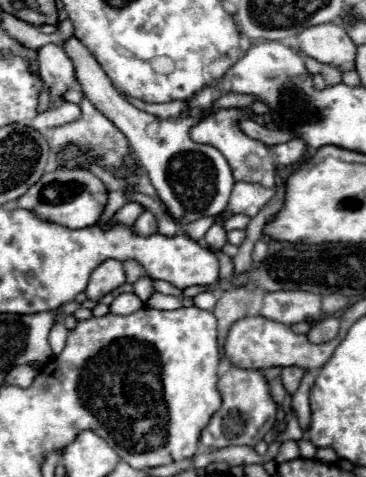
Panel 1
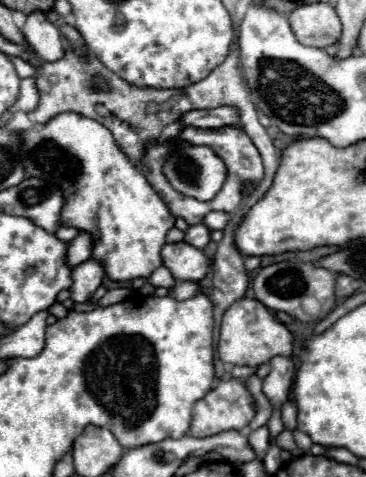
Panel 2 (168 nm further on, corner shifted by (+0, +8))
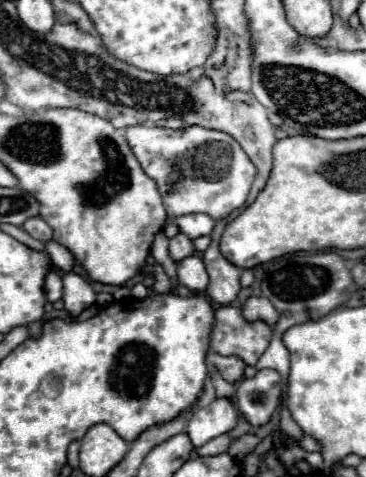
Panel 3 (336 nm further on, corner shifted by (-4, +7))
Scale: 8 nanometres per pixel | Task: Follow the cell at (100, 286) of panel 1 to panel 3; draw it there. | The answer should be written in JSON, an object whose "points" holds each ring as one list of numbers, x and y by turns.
{"points":[[78,273,64,275,64,307,72,315,80,315,84,309,96,303,96,293,90,283]]}

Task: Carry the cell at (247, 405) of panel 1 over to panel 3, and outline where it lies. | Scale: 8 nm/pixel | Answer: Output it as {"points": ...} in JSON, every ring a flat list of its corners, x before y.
{"points":[[216,397,210,405,198,407,192,413,192,419,188,423,188,437,194,447,200,447,218,435,230,433,236,427,238,417,240,413,232,399]]}

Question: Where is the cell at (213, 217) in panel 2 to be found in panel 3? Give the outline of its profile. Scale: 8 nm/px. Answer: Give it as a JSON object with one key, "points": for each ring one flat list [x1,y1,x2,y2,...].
{"points":[[204,213,184,215,184,217,176,217,176,219,168,219,168,221,174,221,180,227,180,231,192,239,202,237,202,235,210,235,214,229,214,219]]}

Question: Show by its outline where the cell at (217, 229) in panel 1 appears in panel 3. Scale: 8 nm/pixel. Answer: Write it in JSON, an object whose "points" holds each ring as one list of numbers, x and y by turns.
{"points":[[178,233,176,237,170,239,170,255,172,255,174,261,180,261,180,259,192,255,192,253,194,253,194,243,188,235]]}

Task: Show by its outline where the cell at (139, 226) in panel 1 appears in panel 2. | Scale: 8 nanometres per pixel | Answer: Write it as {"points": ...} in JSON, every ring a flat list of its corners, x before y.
{"points":[[64,112,60,116,54,116,52,120,48,120,48,124,42,124,38,128,30,128,30,130,20,130,18,132,20,136,20,160,24,160,24,170,30,178,42,178,42,180,48,180,48,182,54,182,62,192,64,192,64,208,60,212,60,224,62,226,72,226,80,232,88,232,92,236,92,258,94,260,100,260,100,264,104,264,104,272,110,280,114,282,128,282,128,280,136,280,136,278,148,278,158,266,162,266,162,258,160,258,160,250,162,246,166,244,166,232,170,228,174,228,174,216,168,212,166,204,162,202,162,198,158,196,158,192,148,184,148,180,144,178,144,174,134,166,134,162,128,160,128,156,120,150,120,146,116,144,112,132,108,132,108,128,104,128,104,124,92,120,92,118,86,118,86,116,80,116,76,112]]}

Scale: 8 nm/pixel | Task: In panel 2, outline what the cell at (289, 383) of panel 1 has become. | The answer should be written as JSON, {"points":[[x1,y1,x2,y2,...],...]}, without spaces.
{"points":[[274,356,270,360,270,374,262,380,262,392,270,400,274,412,280,410,280,406,288,400,292,382,294,382,294,364,290,358]]}

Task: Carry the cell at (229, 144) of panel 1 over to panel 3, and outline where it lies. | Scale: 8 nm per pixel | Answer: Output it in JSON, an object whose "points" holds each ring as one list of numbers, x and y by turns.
{"points":[[136,125,126,129,126,137,146,175,158,183,170,217,206,213,214,219,224,219,246,203,258,169,232,135,198,125,186,129]]}

